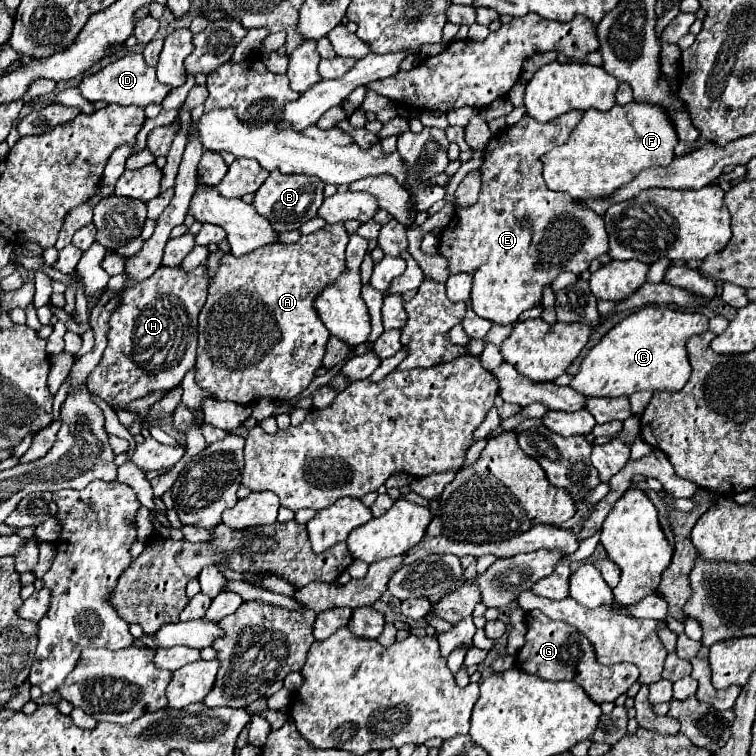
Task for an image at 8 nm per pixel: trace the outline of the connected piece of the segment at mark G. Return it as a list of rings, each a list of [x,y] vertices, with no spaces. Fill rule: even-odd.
[[[538,609],[532,613],[526,613],[526,643],[516,653],[516,665],[528,673],[536,673],[542,679],[550,681],[576,681],[580,687],[586,689],[592,701],[604,703],[604,701],[616,701],[618,695],[626,693],[628,687],[638,681],[638,667],[632,663],[616,663],[616,665],[600,665],[594,653],[592,643],[576,631],[576,627],[554,621],[540,613]]]

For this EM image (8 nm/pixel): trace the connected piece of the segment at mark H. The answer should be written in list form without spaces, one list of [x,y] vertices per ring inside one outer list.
[[[204,261],[200,267],[196,267],[194,271],[184,271],[184,269],[180,269],[180,267],[160,267],[160,269],[158,269],[148,281],[142,281],[140,287],[130,287],[130,289],[126,289],[124,295],[122,295],[122,303],[120,303],[120,307],[112,313],[112,319],[110,319],[108,347],[106,347],[106,351],[104,351],[100,363],[96,365],[96,369],[88,375],[88,389],[90,389],[94,395],[98,395],[102,401],[106,401],[108,405],[128,405],[130,401],[134,401],[134,399],[138,399],[138,397],[144,397],[144,395],[148,395],[148,393],[152,393],[152,391],[158,391],[158,389],[168,389],[168,391],[170,391],[172,387],[176,387],[176,385],[184,379],[184,375],[186,375],[186,373],[194,367],[194,363],[196,363],[198,313],[200,313],[200,309],[202,309],[204,303],[206,303],[206,295],[208,295],[206,261]]]

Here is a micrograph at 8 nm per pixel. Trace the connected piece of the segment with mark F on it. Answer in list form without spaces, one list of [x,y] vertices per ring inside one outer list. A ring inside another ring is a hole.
[[[628,103],[628,105],[614,105],[610,111],[584,111],[582,119],[570,133],[568,141],[540,157],[544,165],[544,181],[548,189],[568,193],[570,197],[608,197],[618,187],[630,183],[642,169],[652,165],[668,165],[674,159],[674,145],[676,133],[672,131],[672,121],[664,117],[664,109],[650,105],[650,103]]]

